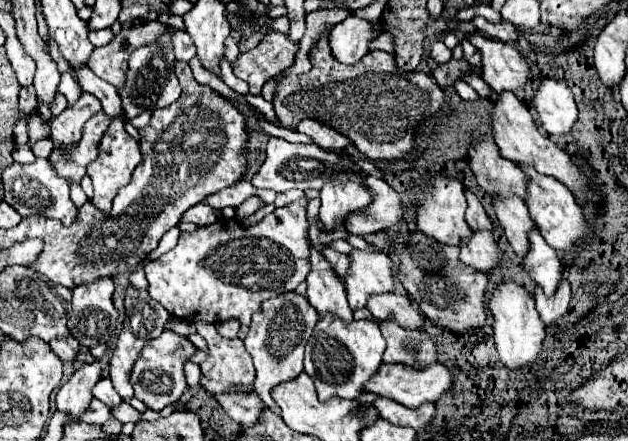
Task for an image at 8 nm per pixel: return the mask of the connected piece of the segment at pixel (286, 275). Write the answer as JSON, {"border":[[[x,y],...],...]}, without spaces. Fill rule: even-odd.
{"border":[[[307,197],[293,201],[281,209],[269,213],[255,227],[241,227],[235,219],[219,219],[213,225],[197,227],[193,233],[183,231],[179,243],[163,253],[159,259],[145,263],[145,275],[149,281],[149,295],[157,299],[173,317],[183,321],[217,323],[217,319],[237,319],[241,325],[249,325],[253,313],[261,311],[265,299],[277,297],[285,291],[295,291],[311,271],[309,261],[309,223],[307,223]]]}

